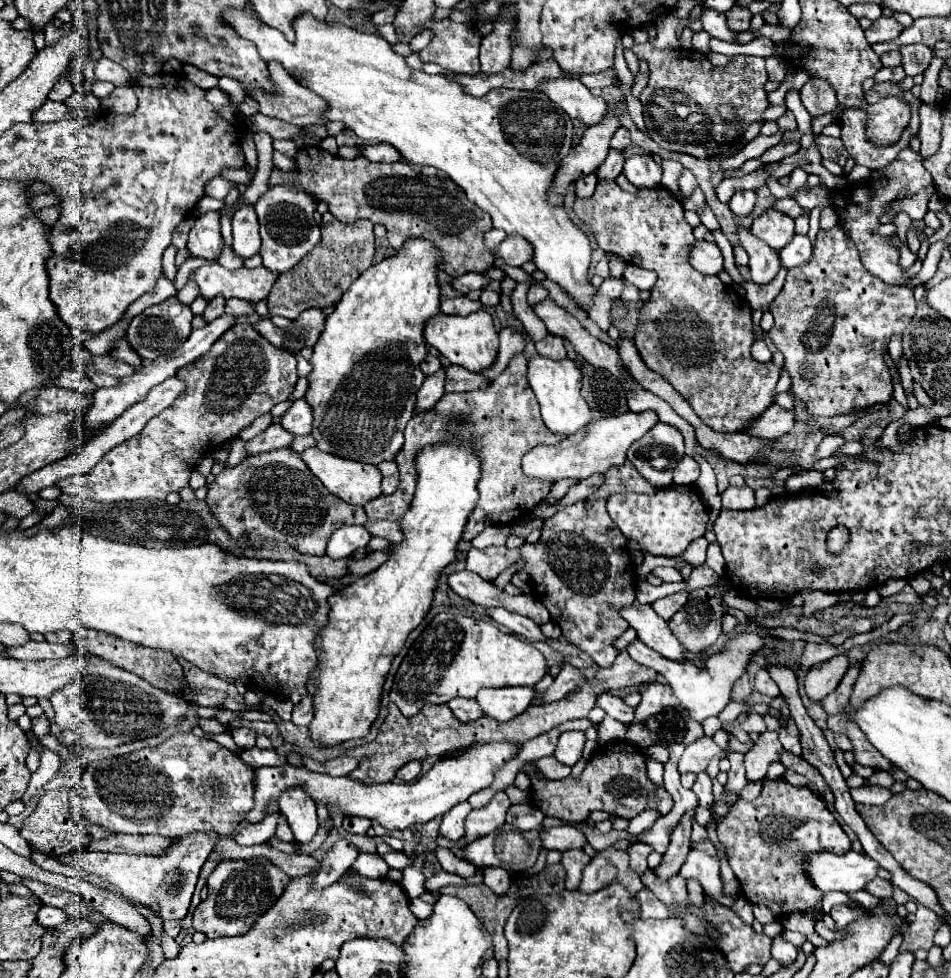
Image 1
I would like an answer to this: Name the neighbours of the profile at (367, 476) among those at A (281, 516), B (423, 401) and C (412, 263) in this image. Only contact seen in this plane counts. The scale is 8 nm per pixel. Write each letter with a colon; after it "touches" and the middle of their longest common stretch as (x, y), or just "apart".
A: touches (326, 486)
B: apart
C: touches (344, 457)

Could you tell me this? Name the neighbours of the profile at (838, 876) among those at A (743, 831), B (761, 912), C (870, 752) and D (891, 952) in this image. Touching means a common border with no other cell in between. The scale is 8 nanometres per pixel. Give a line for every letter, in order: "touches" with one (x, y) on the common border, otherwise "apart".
A: touches (818, 852)
B: apart
C: apart
D: apart

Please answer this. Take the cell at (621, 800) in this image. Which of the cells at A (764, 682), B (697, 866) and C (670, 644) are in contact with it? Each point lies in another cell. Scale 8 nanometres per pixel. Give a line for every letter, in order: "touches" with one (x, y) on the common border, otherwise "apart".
A: apart
B: apart
C: apart

